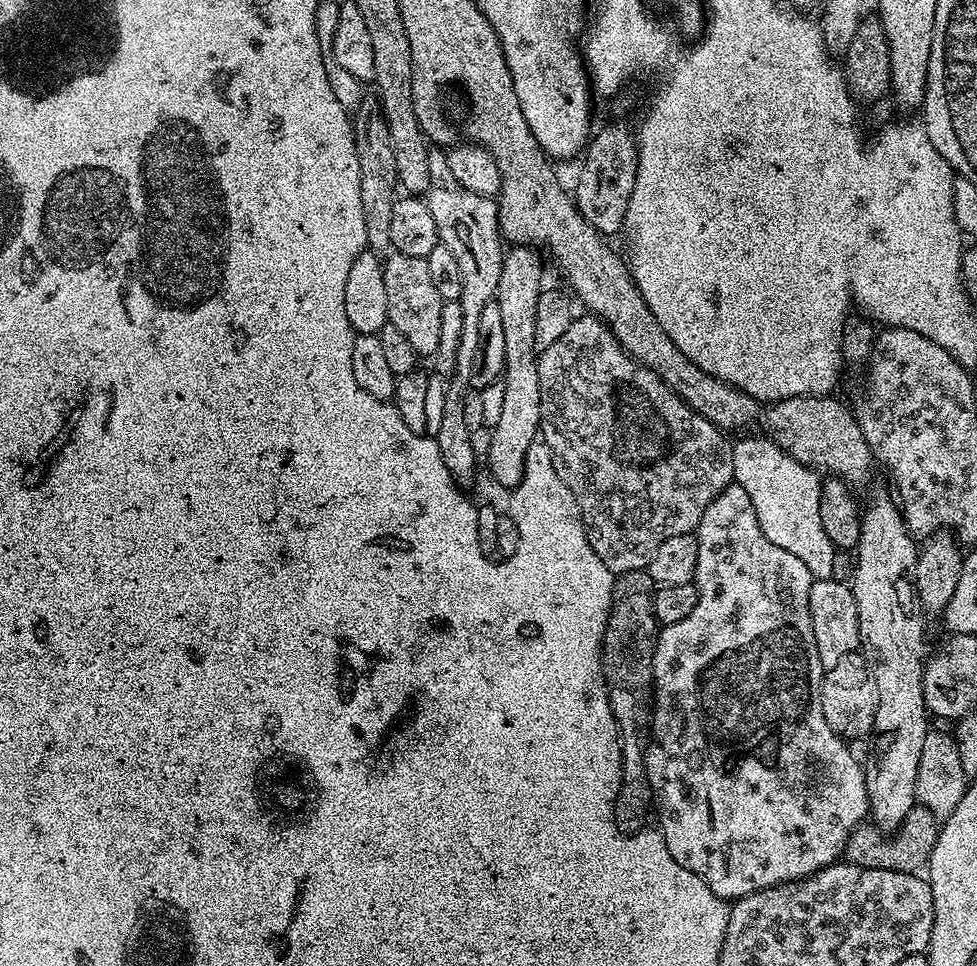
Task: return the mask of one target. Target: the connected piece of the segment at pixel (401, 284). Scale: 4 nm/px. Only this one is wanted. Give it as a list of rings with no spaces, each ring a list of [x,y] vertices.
[[[393,251],[383,261],[383,269],[389,307],[387,323],[398,326],[398,331],[410,341],[410,346],[414,346],[417,357],[435,357],[440,340],[442,306],[445,300],[438,294],[438,289],[430,278],[426,259],[414,258],[410,254]]]

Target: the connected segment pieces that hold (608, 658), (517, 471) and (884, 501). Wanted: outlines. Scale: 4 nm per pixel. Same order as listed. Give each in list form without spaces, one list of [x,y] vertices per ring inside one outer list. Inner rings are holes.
[[[647,570],[619,573],[612,585],[612,609],[604,631],[604,682],[608,685],[608,701],[620,728],[620,747],[624,750],[624,769],[614,814],[618,830],[625,834],[641,831],[645,827],[644,819],[654,808],[650,778],[644,765],[652,726],[652,663],[658,635],[656,616],[652,613],[653,595],[654,585]]]
[[[513,245],[505,251],[502,275],[496,301],[501,311],[502,331],[505,333],[504,374],[505,401],[501,417],[492,426],[488,446],[488,466],[493,478],[506,490],[520,484],[524,477],[526,450],[539,435],[541,418],[541,386],[538,381],[538,353],[534,346],[535,315],[542,285],[541,253],[529,245]]]
[[[880,492],[860,517],[860,541],[854,549],[854,567],[850,587],[858,606],[859,651],[868,661],[868,668],[878,686],[878,708],[874,716],[874,735],[870,740],[870,751],[864,764],[866,794],[871,823],[891,834],[903,824],[906,814],[917,807],[916,783],[918,782],[918,758],[922,758],[922,746],[930,730],[930,713],[924,701],[924,619],[926,613],[918,598],[918,586],[914,578],[916,569],[917,541],[912,539],[900,512],[899,503],[891,495]]]

